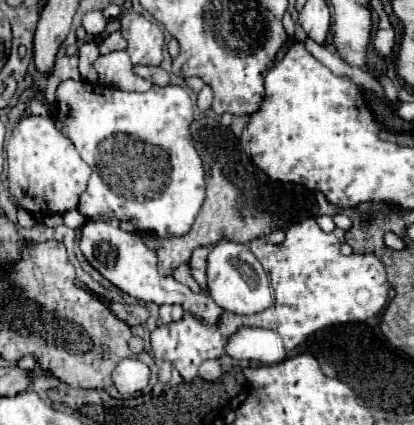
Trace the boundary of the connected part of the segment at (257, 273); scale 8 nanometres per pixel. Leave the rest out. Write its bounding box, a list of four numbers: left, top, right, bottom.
[207,239,275,315]

